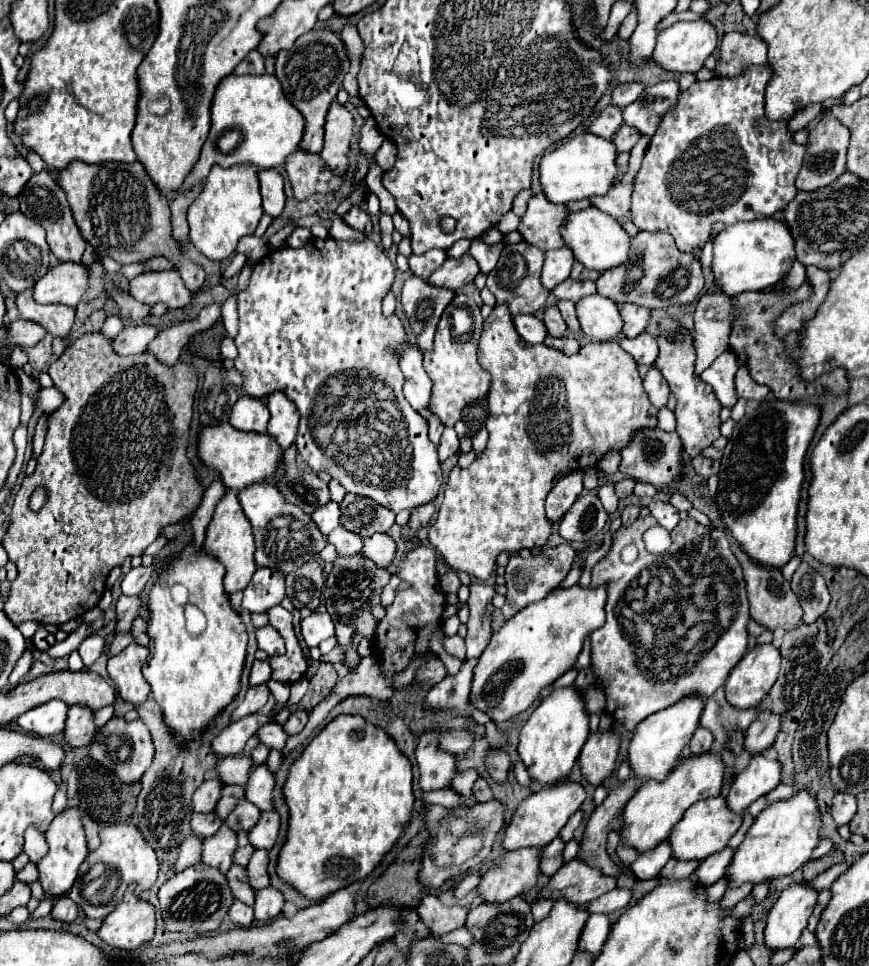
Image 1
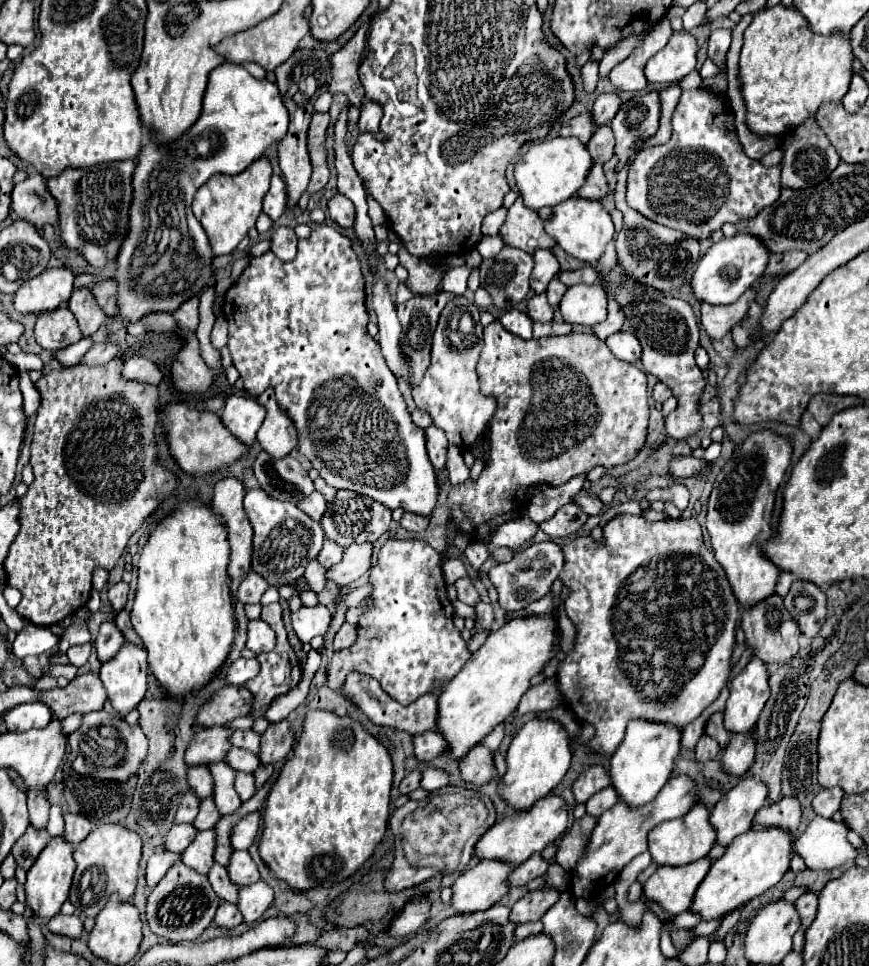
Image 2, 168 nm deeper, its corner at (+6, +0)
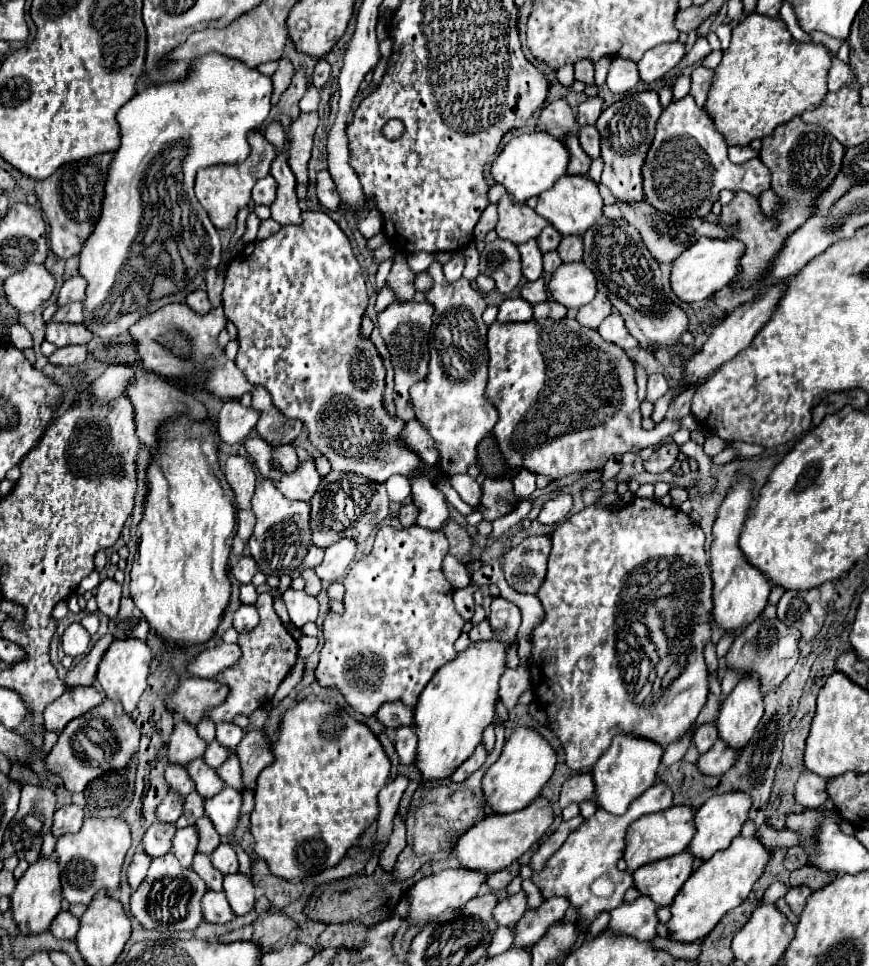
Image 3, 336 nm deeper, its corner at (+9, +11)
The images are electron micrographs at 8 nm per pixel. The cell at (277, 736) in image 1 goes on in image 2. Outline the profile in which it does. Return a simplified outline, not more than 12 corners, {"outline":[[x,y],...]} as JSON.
{"outline":[[238,729],[234,747],[258,755],[262,733],[254,729]]}

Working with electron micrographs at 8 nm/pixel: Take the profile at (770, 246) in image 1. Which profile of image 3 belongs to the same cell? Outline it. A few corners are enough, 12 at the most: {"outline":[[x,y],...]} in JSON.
{"outline":[[699,238],[671,264],[683,302],[711,298],[737,274],[737,240]]}

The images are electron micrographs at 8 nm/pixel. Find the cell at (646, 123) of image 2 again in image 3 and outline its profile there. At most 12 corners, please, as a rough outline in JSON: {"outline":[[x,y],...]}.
{"outline":[[657,92],[601,112],[601,182],[645,200],[641,168],[663,108]]}

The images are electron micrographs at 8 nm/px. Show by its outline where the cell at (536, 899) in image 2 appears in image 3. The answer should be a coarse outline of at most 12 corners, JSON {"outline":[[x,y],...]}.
{"outline":[[525,892],[507,896],[493,910],[497,926],[511,926],[527,910]]}

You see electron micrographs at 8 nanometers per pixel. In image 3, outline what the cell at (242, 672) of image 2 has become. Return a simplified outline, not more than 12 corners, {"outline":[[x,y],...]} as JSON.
{"outline":[[221,642],[187,664],[197,678],[213,678],[239,660],[239,646]]}

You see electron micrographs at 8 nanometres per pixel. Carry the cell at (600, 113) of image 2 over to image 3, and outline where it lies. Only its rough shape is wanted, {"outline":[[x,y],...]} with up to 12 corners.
{"outline":[[587,98],[577,108],[579,126],[595,124],[603,100]]}

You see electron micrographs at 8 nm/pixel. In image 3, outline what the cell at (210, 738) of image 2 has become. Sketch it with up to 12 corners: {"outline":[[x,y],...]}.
{"outline":[[177,722],[167,744],[171,764],[201,758],[207,744],[195,726]]}

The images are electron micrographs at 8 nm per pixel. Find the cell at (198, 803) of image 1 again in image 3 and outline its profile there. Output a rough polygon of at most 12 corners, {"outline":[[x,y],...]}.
{"outline":[[169,792],[155,810],[157,820],[173,824],[183,812],[183,798]]}

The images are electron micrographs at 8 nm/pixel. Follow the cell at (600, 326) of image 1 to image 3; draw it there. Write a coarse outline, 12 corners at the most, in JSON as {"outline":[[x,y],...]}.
{"outline":[[583,262],[561,264],[547,290],[559,304],[581,308],[597,282]]}

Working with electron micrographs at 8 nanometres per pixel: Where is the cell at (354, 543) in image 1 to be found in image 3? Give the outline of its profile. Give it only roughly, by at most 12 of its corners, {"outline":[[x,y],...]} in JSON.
{"outline":[[311,546],[299,570],[315,568],[323,560],[323,548]]}

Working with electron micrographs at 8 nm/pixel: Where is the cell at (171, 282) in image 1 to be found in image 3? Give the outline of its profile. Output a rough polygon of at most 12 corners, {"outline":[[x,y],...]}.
{"outline":[[81,276],[65,280],[57,306],[85,300],[87,282]]}

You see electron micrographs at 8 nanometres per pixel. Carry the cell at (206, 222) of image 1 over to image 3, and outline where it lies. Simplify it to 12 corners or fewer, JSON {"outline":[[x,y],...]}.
{"outline":[[253,130],[245,162],[197,172],[195,194],[223,230],[269,174],[275,148]]}

